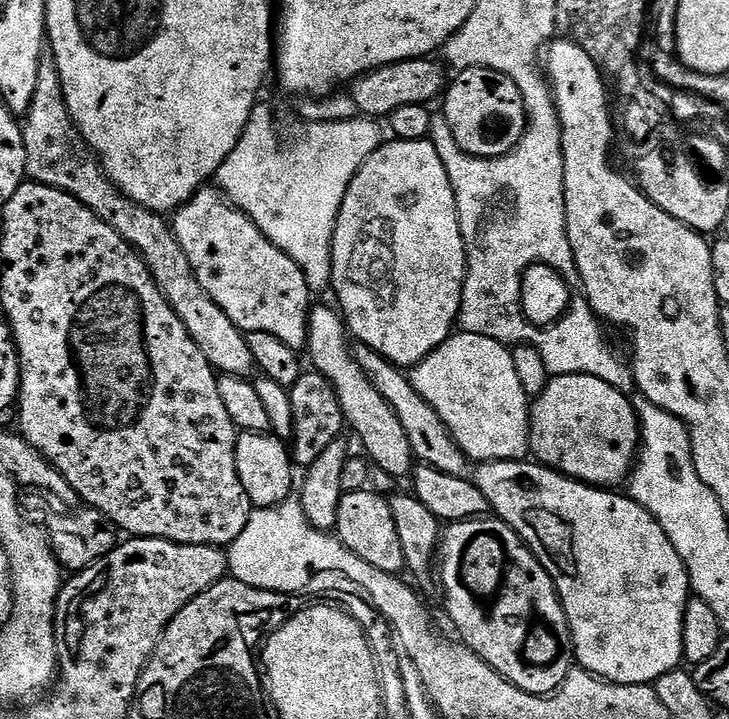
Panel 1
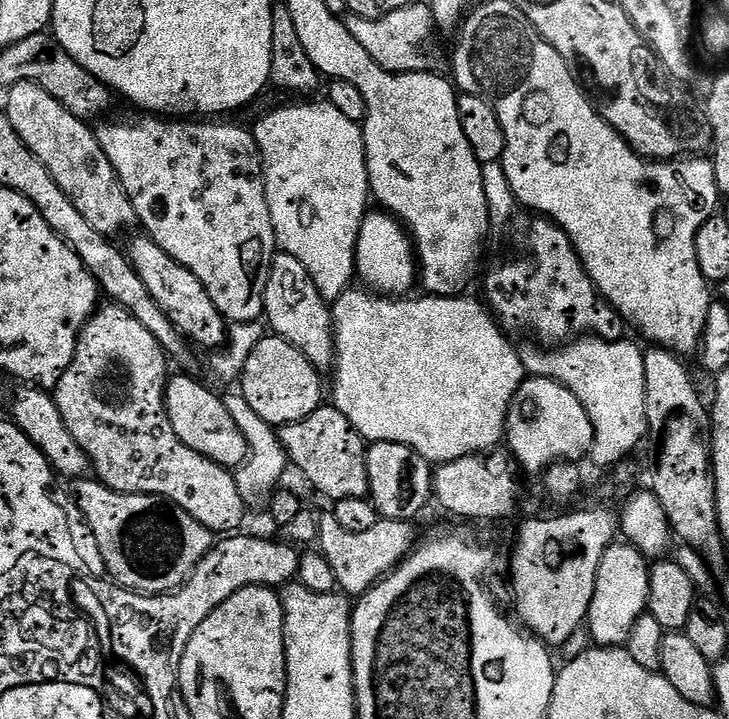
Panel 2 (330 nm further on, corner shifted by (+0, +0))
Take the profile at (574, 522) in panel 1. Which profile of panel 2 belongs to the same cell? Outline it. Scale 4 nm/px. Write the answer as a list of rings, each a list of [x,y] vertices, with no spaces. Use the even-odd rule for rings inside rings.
[[[627,542],[613,543],[606,550],[602,562],[598,566],[598,578],[594,586],[594,598],[590,602],[586,632],[593,636],[595,643],[602,648],[619,648],[627,645],[630,630],[634,630],[634,622],[648,610],[650,594],[650,564],[644,555]]]

